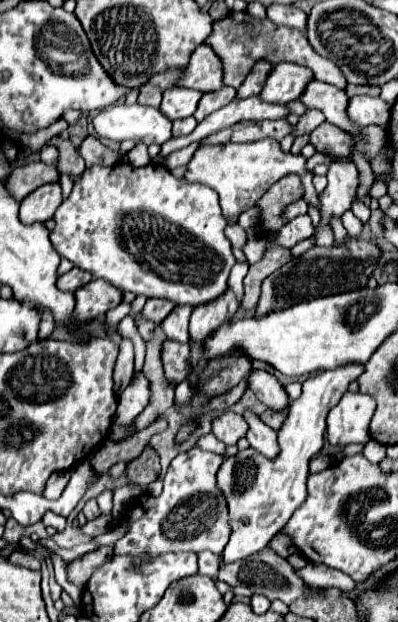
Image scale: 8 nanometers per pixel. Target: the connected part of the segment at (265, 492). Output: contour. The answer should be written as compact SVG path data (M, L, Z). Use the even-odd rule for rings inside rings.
M347 364L309 376L303 382L301 398L291 404L289 416L279 430L279 454L275 458L265 458L249 446L247 450L239 450L235 456L223 460L221 468L217 470L217 486L225 496L231 526L229 542L221 552L223 562L243 560L263 550L269 540L289 522L293 512L305 502L309 462L325 442L325 418L347 392L349 382L357 380L361 372L363 366Z

